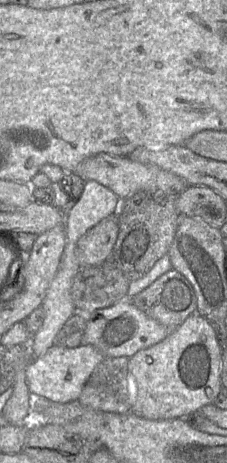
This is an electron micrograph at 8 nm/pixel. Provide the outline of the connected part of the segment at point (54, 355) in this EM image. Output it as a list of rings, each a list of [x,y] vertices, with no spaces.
[[[53,344],[44,354],[33,358],[26,369],[26,382],[33,395],[46,398],[55,403],[69,403],[79,398],[83,387],[95,367],[105,356],[92,345],[81,345],[76,348]]]

